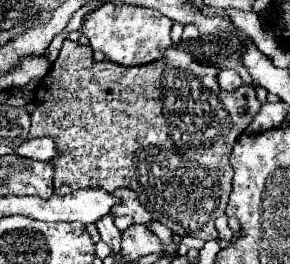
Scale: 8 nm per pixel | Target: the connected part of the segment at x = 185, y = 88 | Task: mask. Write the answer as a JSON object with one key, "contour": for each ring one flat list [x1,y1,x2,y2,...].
{"contour":[[65,39,59,57,51,65,51,71,43,77,43,81,35,89,35,111,31,113,31,129,29,129,27,137,29,139,51,137,55,141,57,155,51,161,53,167,55,167,55,193,65,195,69,191,85,189,85,187,103,187,105,191,113,191,117,187,127,187,127,189,133,189,137,193,143,207,147,207,147,211,153,213,153,219,163,223,173,233,193,235,193,237,199,237,203,241,209,241,209,239,217,237,215,219,225,213,229,193,231,193,231,179,233,179,233,171,231,171,231,165,229,165,231,147,235,145,239,135,249,127,249,123,257,117,259,109,261,107,259,107,257,97,255,97,255,89,251,85,243,85,237,91,227,93,217,83,217,69,215,67,203,65,197,59,193,59,191,55,187,55,187,53,183,53,179,49,167,49,161,59,151,61,147,65,123,67,123,65,111,63,107,59,95,61,93,59,93,49,89,45,81,45,81,43,75,43,71,39]]}

